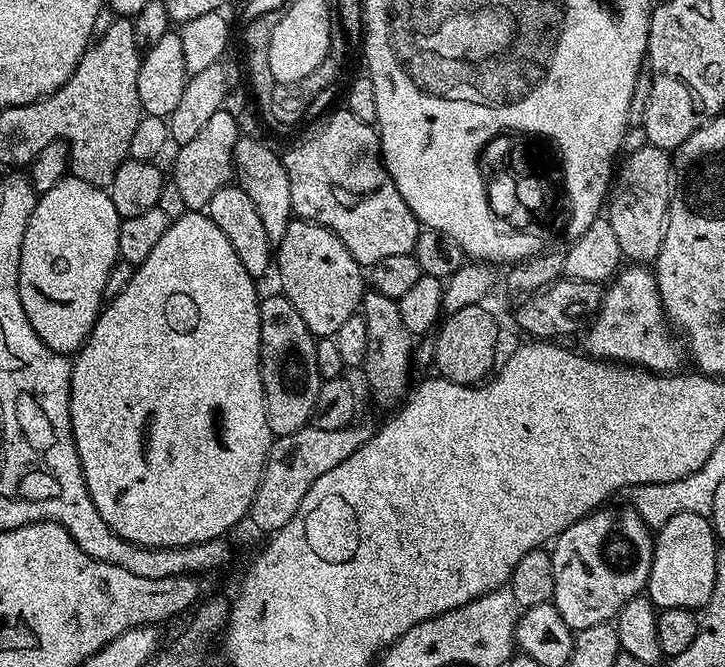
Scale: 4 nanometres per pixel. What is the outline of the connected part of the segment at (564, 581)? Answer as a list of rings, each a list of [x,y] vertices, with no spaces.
[[[601,507],[564,529],[551,545],[554,562],[551,603],[573,633],[586,630],[586,626],[615,621],[622,606],[648,587],[654,532],[635,510],[627,511]]]

